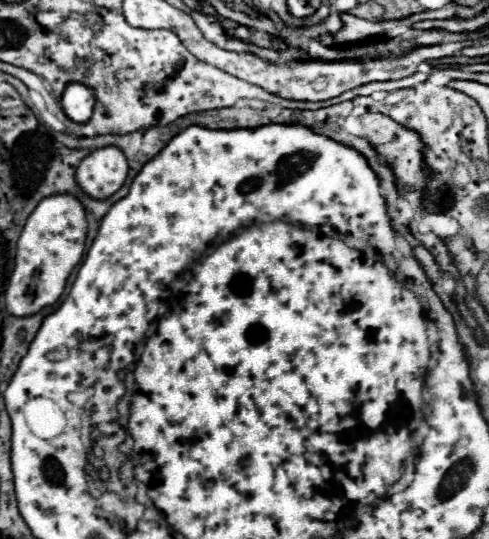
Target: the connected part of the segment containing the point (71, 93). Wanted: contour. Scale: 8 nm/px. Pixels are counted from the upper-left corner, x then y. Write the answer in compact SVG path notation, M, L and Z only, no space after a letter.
M70 84L64 90L60 102L62 102L64 114L76 124L84 124L92 118L94 96L90 88L84 88L84 84Z

